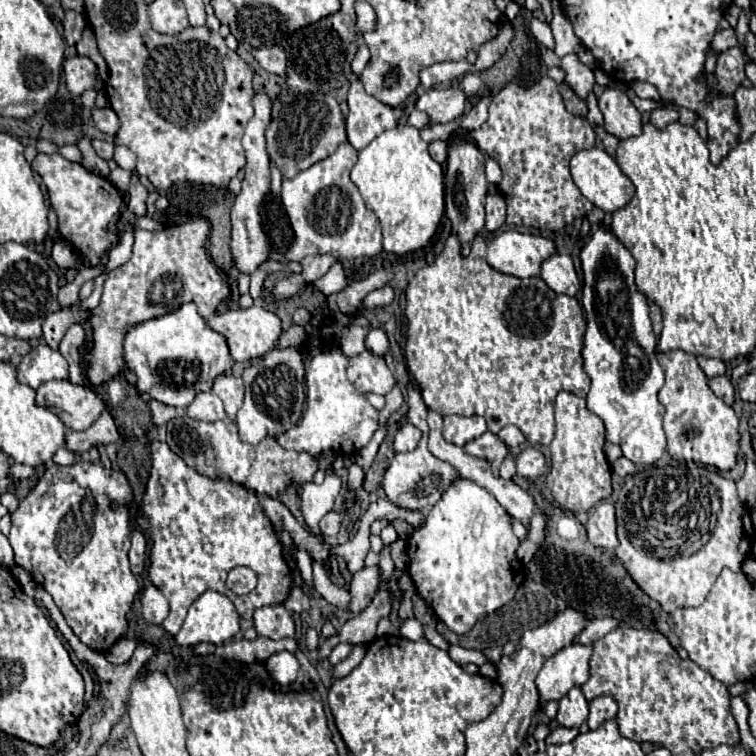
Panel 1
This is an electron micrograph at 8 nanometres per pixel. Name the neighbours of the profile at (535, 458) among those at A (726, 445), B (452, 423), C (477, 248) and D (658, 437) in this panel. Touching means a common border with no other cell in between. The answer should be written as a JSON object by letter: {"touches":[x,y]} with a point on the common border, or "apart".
{"A":"apart","B":"apart","C":{"touches":[535,445]},"D":"apart"}

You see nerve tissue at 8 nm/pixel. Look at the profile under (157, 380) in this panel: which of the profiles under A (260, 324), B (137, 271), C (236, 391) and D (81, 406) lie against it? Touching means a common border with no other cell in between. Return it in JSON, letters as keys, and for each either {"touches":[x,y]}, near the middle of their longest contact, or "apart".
{"A":{"touches":[220,335]},"B":{"touches":[139,323]},"C":{"touches":[215,377]},"D":"apart"}

